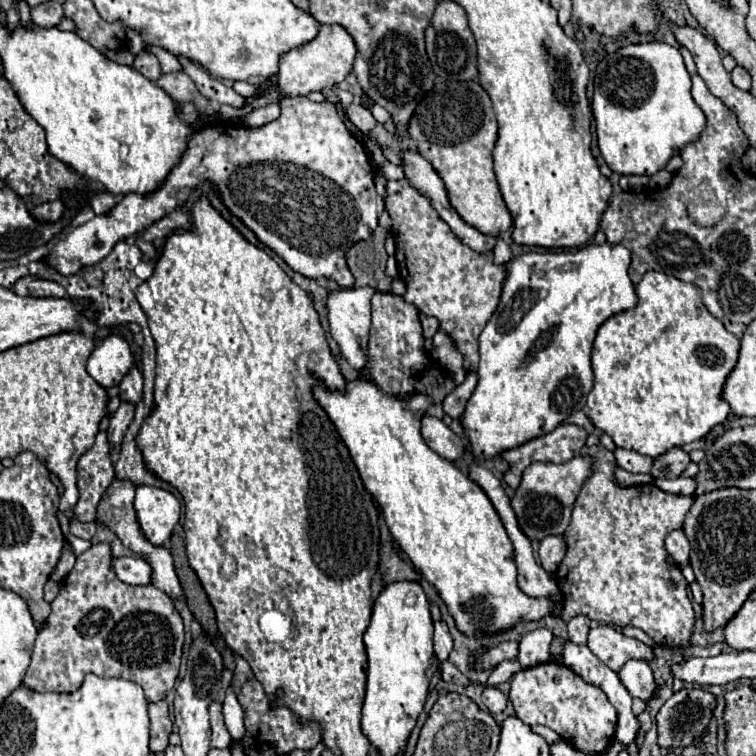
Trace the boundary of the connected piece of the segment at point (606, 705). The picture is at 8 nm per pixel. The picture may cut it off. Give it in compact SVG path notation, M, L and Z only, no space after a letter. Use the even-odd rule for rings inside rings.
M544 662L516 672L510 680L510 700L516 716L524 724L544 724L552 728L564 742L584 754L604 754L612 746L618 722L616 708L608 702L604 690L584 682L564 664Z

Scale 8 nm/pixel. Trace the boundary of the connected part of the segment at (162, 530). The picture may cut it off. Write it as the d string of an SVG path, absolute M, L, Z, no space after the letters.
M138 486L134 510L140 530L152 546L164 546L180 520L180 502L174 494L160 488Z

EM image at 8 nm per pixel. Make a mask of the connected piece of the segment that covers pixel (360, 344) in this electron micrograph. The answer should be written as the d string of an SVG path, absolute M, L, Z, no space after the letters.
M352 288L352 290L334 290L328 292L326 298L326 312L328 312L328 326L330 336L338 342L344 358L352 368L366 374L366 344L368 344L368 330L370 330L370 298L374 296L374 288Z

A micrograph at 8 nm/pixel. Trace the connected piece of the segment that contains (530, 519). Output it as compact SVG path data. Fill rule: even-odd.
M576 456L564 464L534 462L524 470L522 482L512 498L512 508L518 516L518 524L528 538L542 540L550 534L562 534L568 528L572 506L580 494L580 486L592 474L592 458Z

